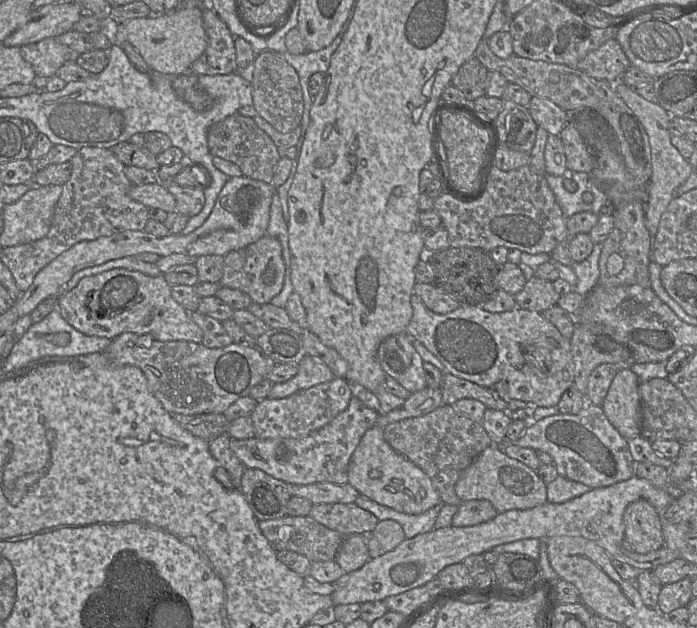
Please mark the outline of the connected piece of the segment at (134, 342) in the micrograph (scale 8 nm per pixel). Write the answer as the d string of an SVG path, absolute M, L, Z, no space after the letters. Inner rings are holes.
M123 333L104 351L115 365L138 367L144 373L150 392L171 414L224 413L239 398L265 379L275 365L257 347L231 343L222 348L207 348L190 341L154 340L149 348L138 345L139 335Z

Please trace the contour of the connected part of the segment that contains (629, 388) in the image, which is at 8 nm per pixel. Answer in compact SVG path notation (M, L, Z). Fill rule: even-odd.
M621 368L615 375L602 409L615 429L625 439L641 435L640 382L629 368Z

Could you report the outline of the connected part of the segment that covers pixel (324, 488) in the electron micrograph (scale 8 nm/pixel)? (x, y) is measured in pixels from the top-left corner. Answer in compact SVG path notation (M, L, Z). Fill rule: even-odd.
M313 483L308 485L288 484L291 496L300 496L313 504L353 503L360 493L349 483Z

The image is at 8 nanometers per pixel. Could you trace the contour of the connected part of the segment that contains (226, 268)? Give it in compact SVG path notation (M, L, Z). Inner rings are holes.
M265 234L256 242L227 253L223 261L222 287L239 290L252 299L253 303L266 304L280 293L285 277L285 263L280 242Z

